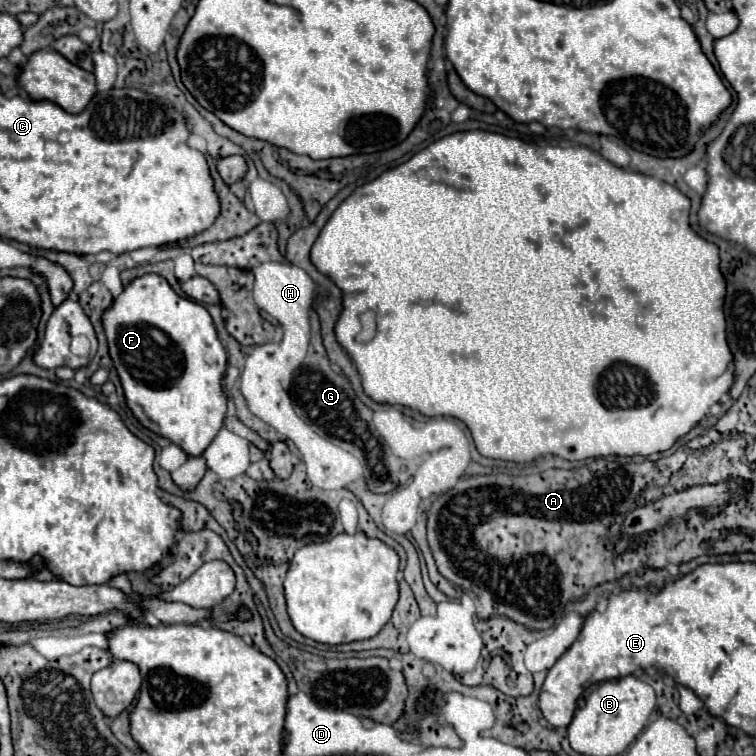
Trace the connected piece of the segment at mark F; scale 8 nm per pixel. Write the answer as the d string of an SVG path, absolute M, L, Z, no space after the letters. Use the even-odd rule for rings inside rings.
M146 274L132 280L112 302L104 314L104 330L128 408L134 412L134 416L148 430L180 446L188 456L200 456L222 428L228 404L222 386L228 356L218 340L208 310L190 298L178 296L162 276Z

